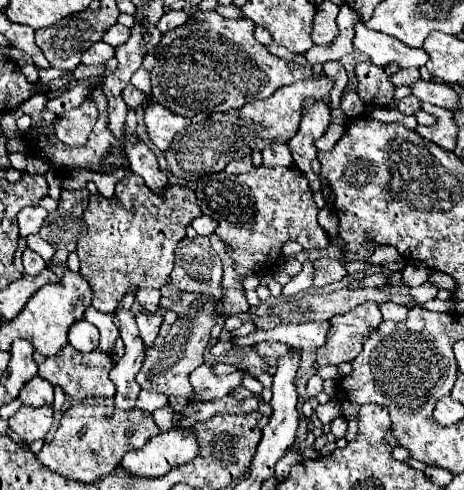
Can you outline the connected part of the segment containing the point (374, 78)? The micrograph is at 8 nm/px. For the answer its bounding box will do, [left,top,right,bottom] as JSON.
[355,62,399,108]

